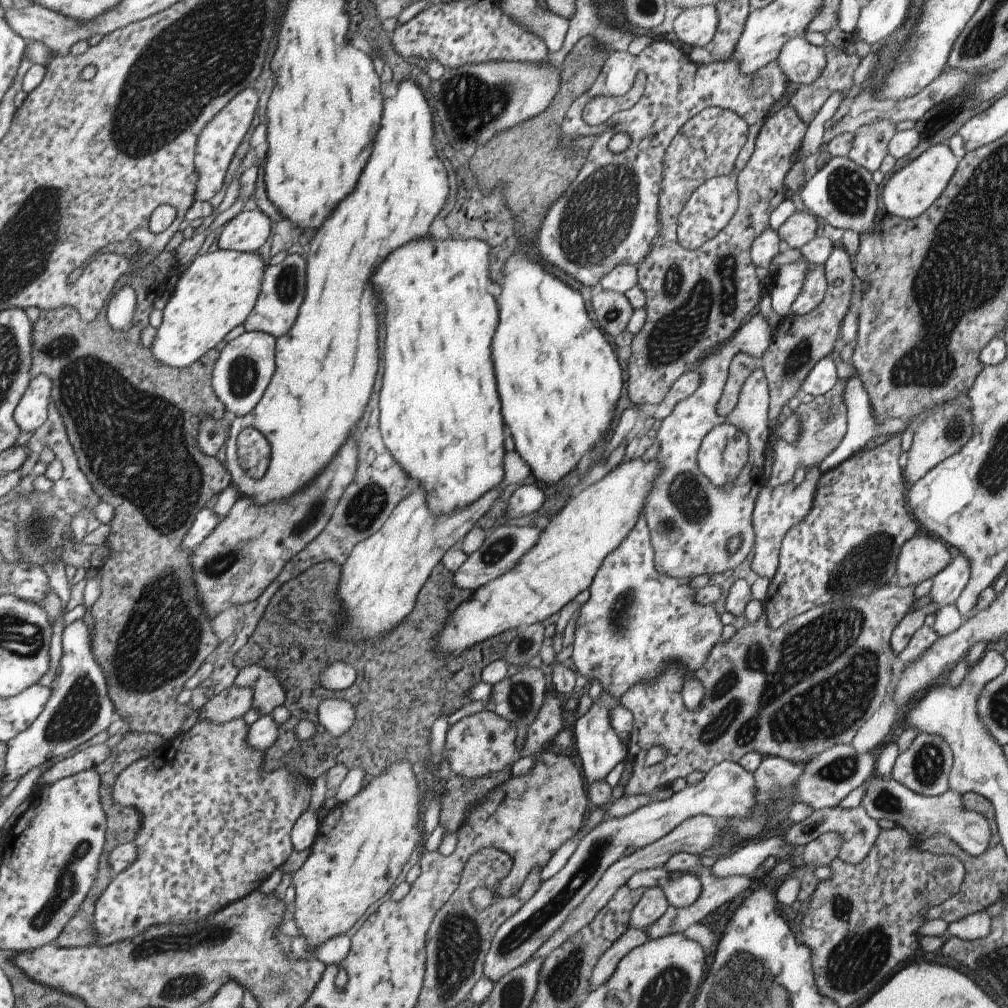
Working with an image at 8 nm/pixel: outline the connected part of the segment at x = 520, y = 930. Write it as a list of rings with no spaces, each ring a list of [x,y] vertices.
[[[721,761],[710,768],[698,784],[686,786],[665,800],[653,799],[649,804],[622,817],[604,817],[581,838],[565,865],[542,882],[533,896],[497,928],[483,959],[482,975],[494,983],[531,958],[566,916],[593,890],[609,865],[623,856],[626,848],[638,849],[652,843],[693,815],[706,814],[714,820],[748,817],[755,804],[754,784],[752,772],[743,770],[739,763]]]

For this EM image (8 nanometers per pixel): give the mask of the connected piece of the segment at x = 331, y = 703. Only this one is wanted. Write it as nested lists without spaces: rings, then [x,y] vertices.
[[[329,698],[319,703],[317,718],[321,726],[333,736],[341,736],[353,724],[355,712],[349,702]]]

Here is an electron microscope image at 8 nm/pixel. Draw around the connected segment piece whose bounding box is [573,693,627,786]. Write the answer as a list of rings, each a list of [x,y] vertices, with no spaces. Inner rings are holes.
[[[601,693],[597,701],[592,703],[589,710],[575,719],[573,724],[573,738],[583,778],[586,785],[597,781],[603,781],[617,763],[623,763],[626,758],[626,745],[623,744],[615,734],[615,731],[609,726],[608,712],[612,706],[615,706],[617,699]]]

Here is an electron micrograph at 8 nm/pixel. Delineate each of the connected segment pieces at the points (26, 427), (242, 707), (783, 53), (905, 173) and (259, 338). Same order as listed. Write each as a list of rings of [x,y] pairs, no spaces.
[[[46,374],[32,377],[32,382],[15,412],[17,424],[22,431],[33,433],[48,421],[49,408],[51,401],[53,402],[53,387],[54,382]]]
[[[233,685],[211,697],[202,707],[197,722],[212,721],[222,725],[243,718],[255,703],[255,690]]]
[[[803,36],[783,43],[775,61],[781,67],[787,82],[806,85],[821,74],[826,65],[824,46],[815,46]]]
[[[937,143],[924,151],[915,152],[904,161],[903,167],[894,172],[881,190],[883,208],[890,215],[909,220],[923,214],[943,192],[956,169],[958,159],[946,143]]]
[[[244,331],[229,341],[218,356],[212,374],[217,396],[225,403],[227,410],[235,416],[245,416],[255,410],[276,374],[277,337],[261,331]]]

